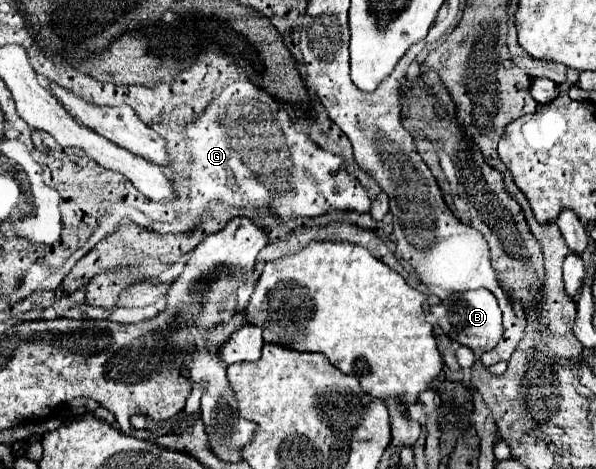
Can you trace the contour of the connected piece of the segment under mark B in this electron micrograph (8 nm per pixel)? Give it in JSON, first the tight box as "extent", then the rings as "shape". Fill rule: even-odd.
{"extent":[431,289,503,351],"shape":[[[475,289],[475,291],[465,291],[457,295],[449,295],[449,299],[443,299],[439,305],[431,307],[433,315],[439,315],[439,327],[443,333],[451,339],[455,339],[461,345],[467,345],[473,351],[489,351],[497,345],[497,341],[503,335],[503,325],[501,325],[501,309],[497,305],[497,299],[491,291],[485,289]]]}

